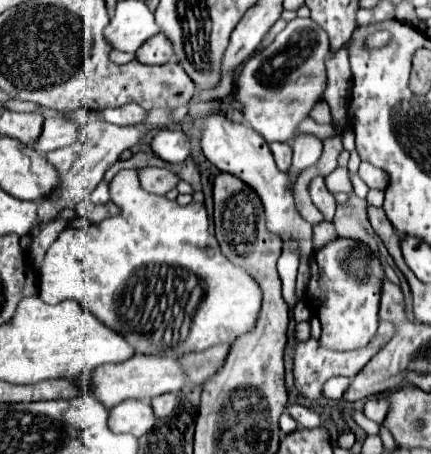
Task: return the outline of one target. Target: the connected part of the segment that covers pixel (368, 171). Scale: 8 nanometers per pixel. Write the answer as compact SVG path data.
M360 163L358 175L362 177L362 181L368 183L370 189L386 189L388 175L382 169L378 169L378 167L370 165L370 163Z

